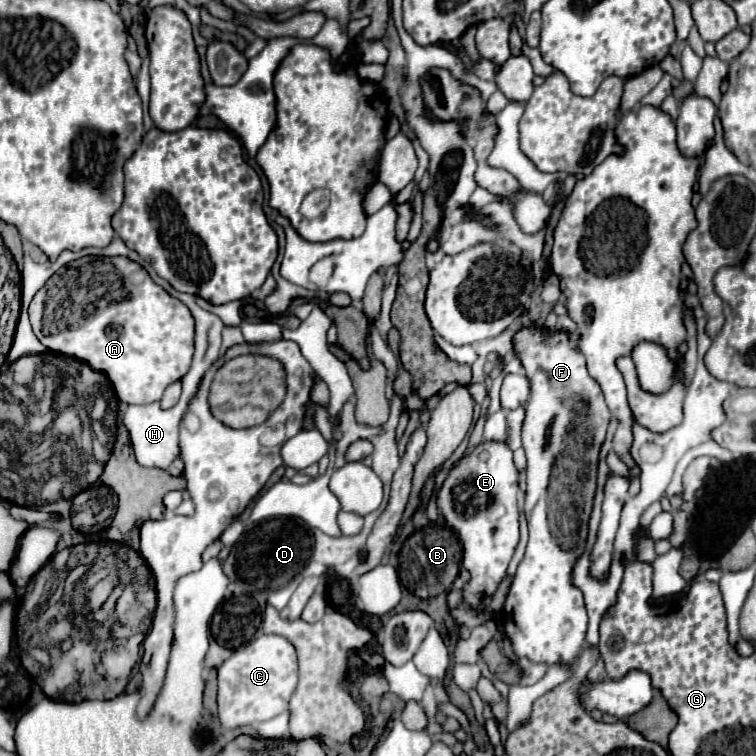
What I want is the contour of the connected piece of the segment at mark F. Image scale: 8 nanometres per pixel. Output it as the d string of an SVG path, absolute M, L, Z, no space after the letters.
M528 325L514 335L512 345L530 381L530 399L524 405L526 417L522 423L522 443L528 457L528 467L526 467L528 487L526 487L524 511L528 519L530 539L526 545L526 555L514 575L514 583L510 585L506 605L502 611L502 621L518 657L526 655L530 661L536 663L544 661L548 665L554 663L572 665L582 649L584 633L588 627L584 597L582 591L572 583L572 571L578 557L582 557L582 553L586 551L588 521L596 495L598 457L612 415L602 397L600 385L586 371L582 353L570 345L568 333L538 325Z

